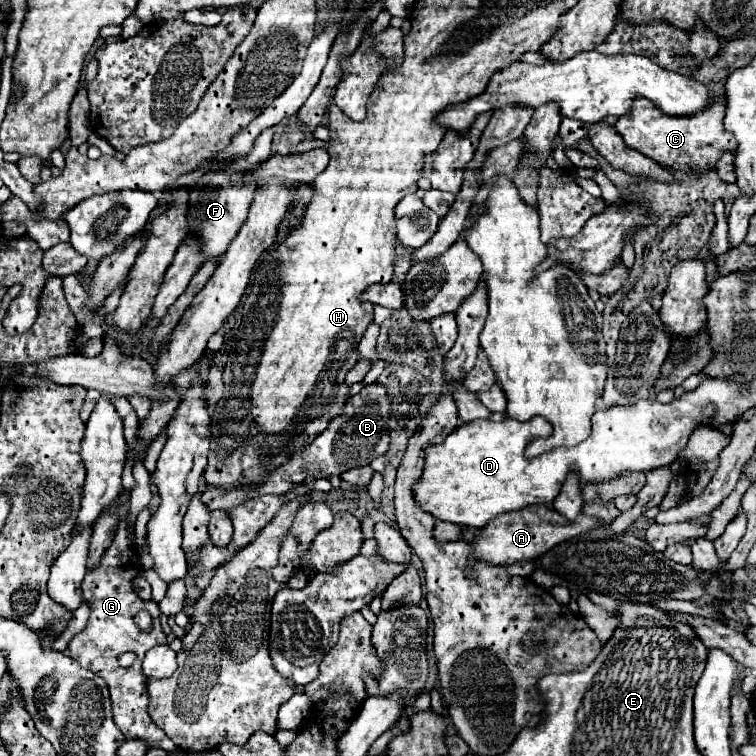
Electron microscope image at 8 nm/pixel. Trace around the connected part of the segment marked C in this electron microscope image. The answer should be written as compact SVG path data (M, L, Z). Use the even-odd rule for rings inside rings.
M637 96L633 98L631 110L623 118L617 118L613 128L621 134L623 142L629 148L653 158L655 162L669 166L673 170L699 172L713 168L721 152L725 150L733 152L737 148L735 138L723 128L723 116L725 116L725 102L711 102L707 110L691 118L671 118L659 112L659 108L655 108L653 102Z

